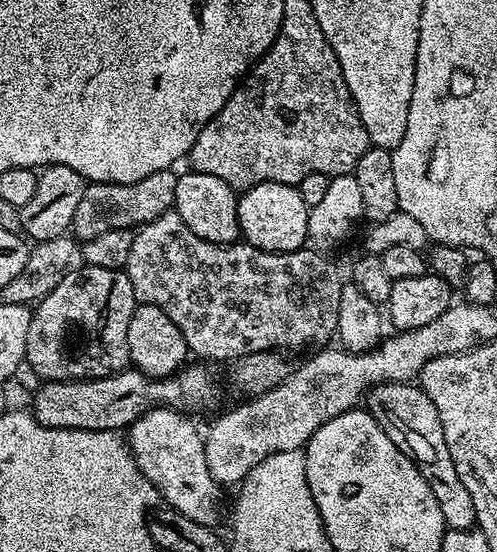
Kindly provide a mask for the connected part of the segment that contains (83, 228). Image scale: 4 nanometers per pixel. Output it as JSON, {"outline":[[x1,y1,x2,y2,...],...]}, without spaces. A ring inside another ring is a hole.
{"outline":[[171,168,128,184,88,183,81,194,77,214,73,214,70,231,76,241,84,242,95,240,107,231,138,230,143,225,153,222,153,218,161,218,161,214,174,209,176,190,177,175]]}

